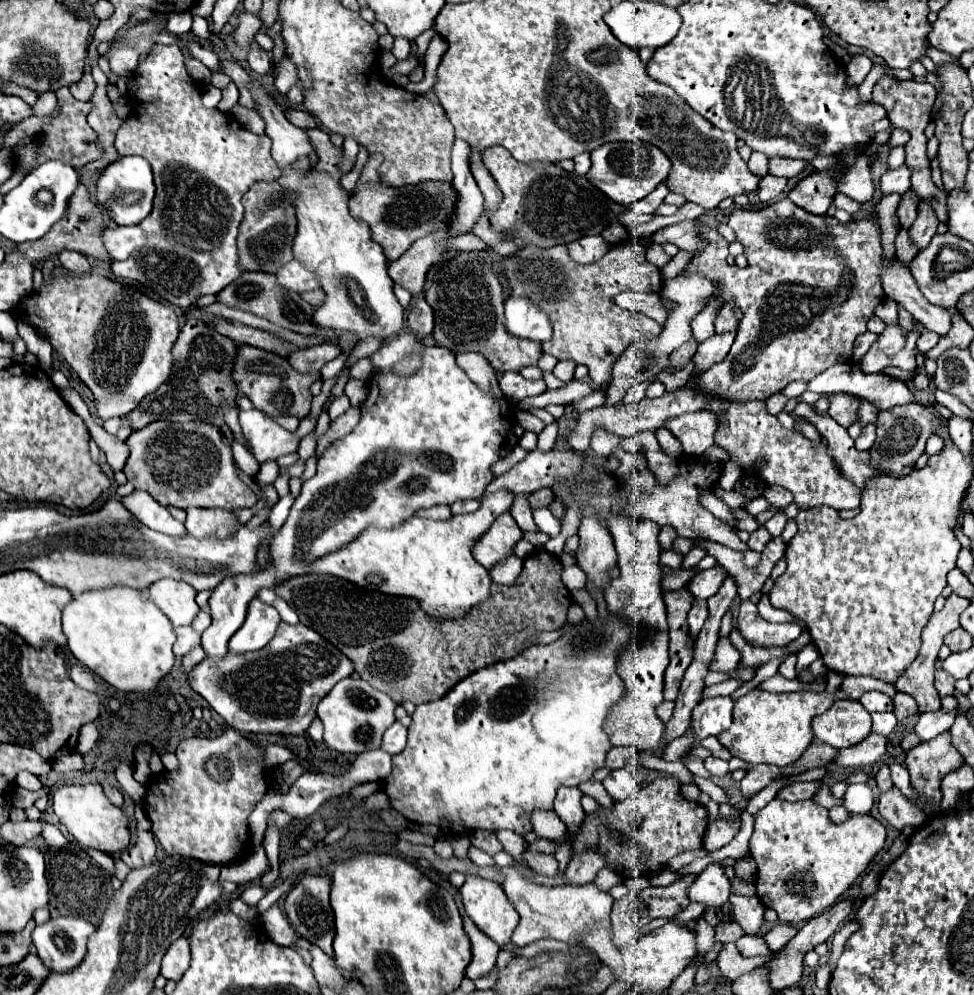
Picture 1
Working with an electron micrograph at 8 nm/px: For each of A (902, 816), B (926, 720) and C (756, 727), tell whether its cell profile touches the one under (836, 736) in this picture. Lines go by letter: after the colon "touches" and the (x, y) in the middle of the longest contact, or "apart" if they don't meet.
A: apart
B: apart
C: touches (819, 715)

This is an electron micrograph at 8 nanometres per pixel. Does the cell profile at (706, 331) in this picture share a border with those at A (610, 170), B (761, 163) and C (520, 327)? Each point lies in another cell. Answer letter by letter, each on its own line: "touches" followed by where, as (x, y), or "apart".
A: apart
B: apart
C: apart

